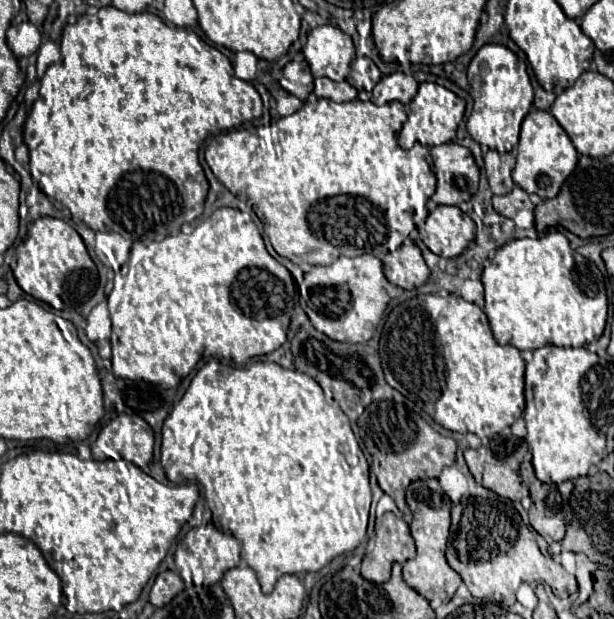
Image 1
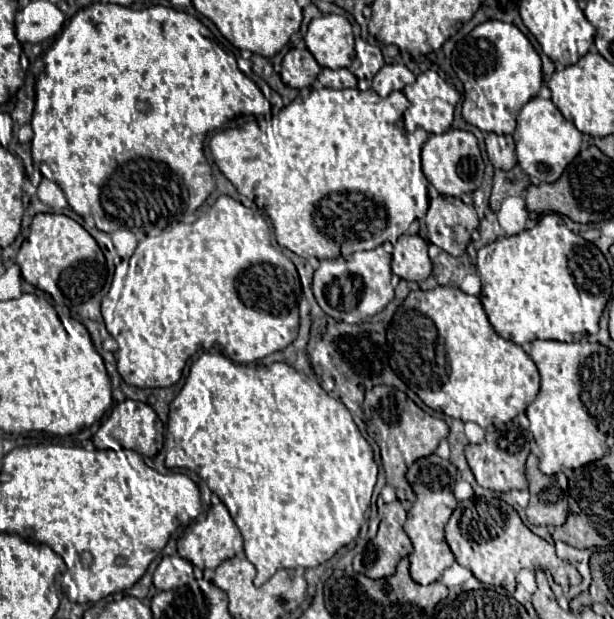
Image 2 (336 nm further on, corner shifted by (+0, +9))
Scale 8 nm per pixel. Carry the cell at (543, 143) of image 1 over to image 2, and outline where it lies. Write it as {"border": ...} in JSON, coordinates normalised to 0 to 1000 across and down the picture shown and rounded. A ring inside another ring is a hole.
{"border":[[[878,155],[865,158],[842,187],[842,207],[836,213],[836,226],[842,236],[842,262],[865,284],[881,294],[904,294],[933,262],[946,239],[946,213],[933,204],[933,197],[920,194],[910,174],[897,162],[884,162]]]}

